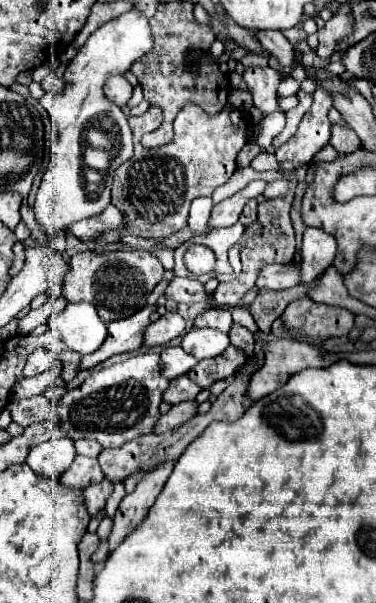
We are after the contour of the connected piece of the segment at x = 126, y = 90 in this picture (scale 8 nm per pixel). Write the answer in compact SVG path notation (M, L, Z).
M112 76L103 86L106 98L110 98L116 106L124 108L132 96L132 84L124 76Z

